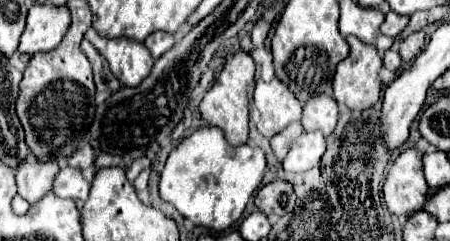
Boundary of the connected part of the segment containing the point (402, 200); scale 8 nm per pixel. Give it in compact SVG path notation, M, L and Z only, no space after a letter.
M413 147L403 151L383 183L385 205L397 217L411 217L423 209L429 187L423 177L421 157L423 155Z

